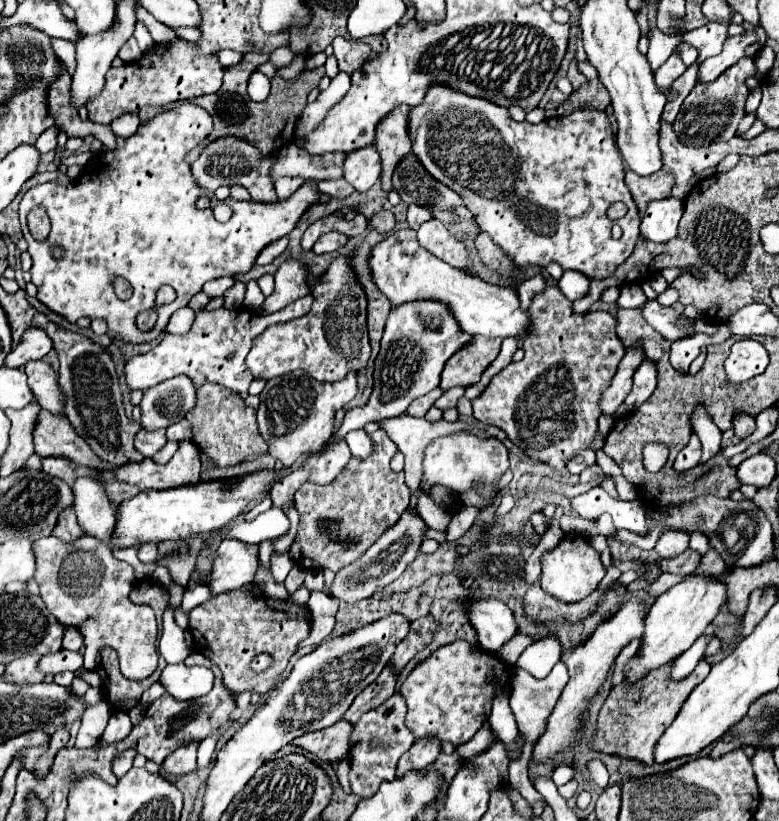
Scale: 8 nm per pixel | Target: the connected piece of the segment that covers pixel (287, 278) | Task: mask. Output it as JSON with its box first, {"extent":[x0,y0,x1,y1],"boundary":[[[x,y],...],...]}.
{"extent":[260,260,310,314],"boundary":[[[298,260],[284,262],[274,276],[276,278],[276,290],[272,296],[268,296],[264,300],[264,304],[260,306],[260,312],[270,314],[276,310],[282,310],[290,302],[310,294],[310,288],[306,284],[306,276],[308,276],[308,270],[304,268],[302,262],[298,262]]]}

